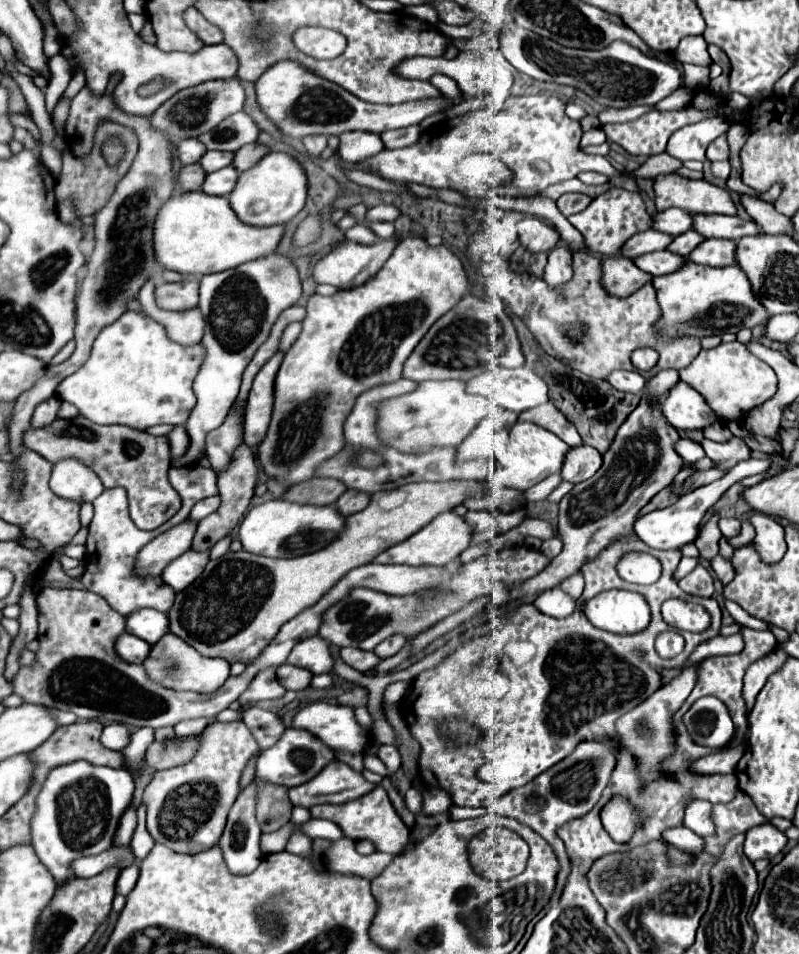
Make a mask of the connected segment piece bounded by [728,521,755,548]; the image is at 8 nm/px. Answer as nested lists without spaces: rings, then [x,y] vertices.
[[[745,521],[742,523],[742,532],[733,537],[733,539],[728,540],[728,542],[734,548],[740,548],[751,543],[754,537],[755,531],[753,526],[749,522]]]

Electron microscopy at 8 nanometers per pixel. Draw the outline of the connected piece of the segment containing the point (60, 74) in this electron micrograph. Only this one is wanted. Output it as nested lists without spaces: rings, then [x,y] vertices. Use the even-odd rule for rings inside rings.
[[[53,56],[49,60],[49,72],[51,78],[49,78],[49,86],[45,88],[45,102],[46,109],[51,114],[71,80],[71,68],[63,56]]]

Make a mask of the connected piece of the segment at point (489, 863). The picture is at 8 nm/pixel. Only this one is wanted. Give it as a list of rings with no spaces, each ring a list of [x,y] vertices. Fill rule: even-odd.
[[[487,828],[475,836],[469,846],[473,870],[491,880],[513,878],[515,871],[521,874],[526,868],[529,854],[527,843],[509,829]]]

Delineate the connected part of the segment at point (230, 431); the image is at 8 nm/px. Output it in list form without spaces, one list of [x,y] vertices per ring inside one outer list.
[[[235,414],[235,418],[229,416],[219,428],[215,428],[213,432],[207,434],[205,454],[215,472],[225,470],[225,466],[229,464],[229,458],[231,458],[231,450],[235,450],[235,446],[239,442],[241,442],[241,426],[239,426],[237,414]]]

